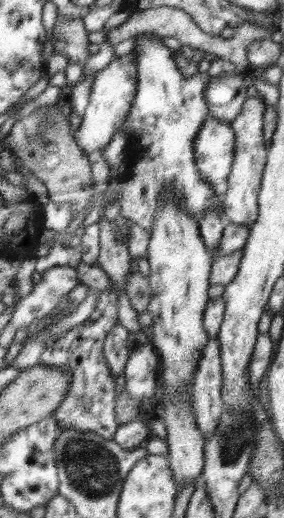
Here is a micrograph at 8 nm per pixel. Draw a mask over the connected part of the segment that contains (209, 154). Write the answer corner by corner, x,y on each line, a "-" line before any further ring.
207,118
194,139
194,161
200,178
215,187
227,179
234,158
235,134
230,122

